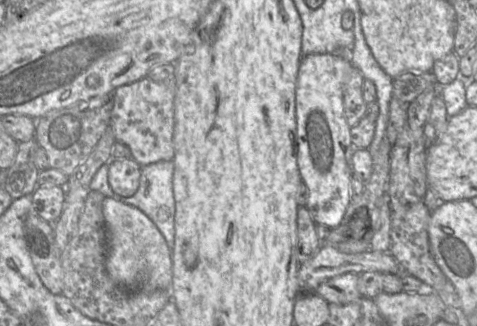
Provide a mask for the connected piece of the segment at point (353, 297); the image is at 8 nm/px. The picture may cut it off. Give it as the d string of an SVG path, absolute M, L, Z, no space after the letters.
M350 272L330 278L322 282L315 292L328 303L352 303L362 297L358 290L358 275Z

